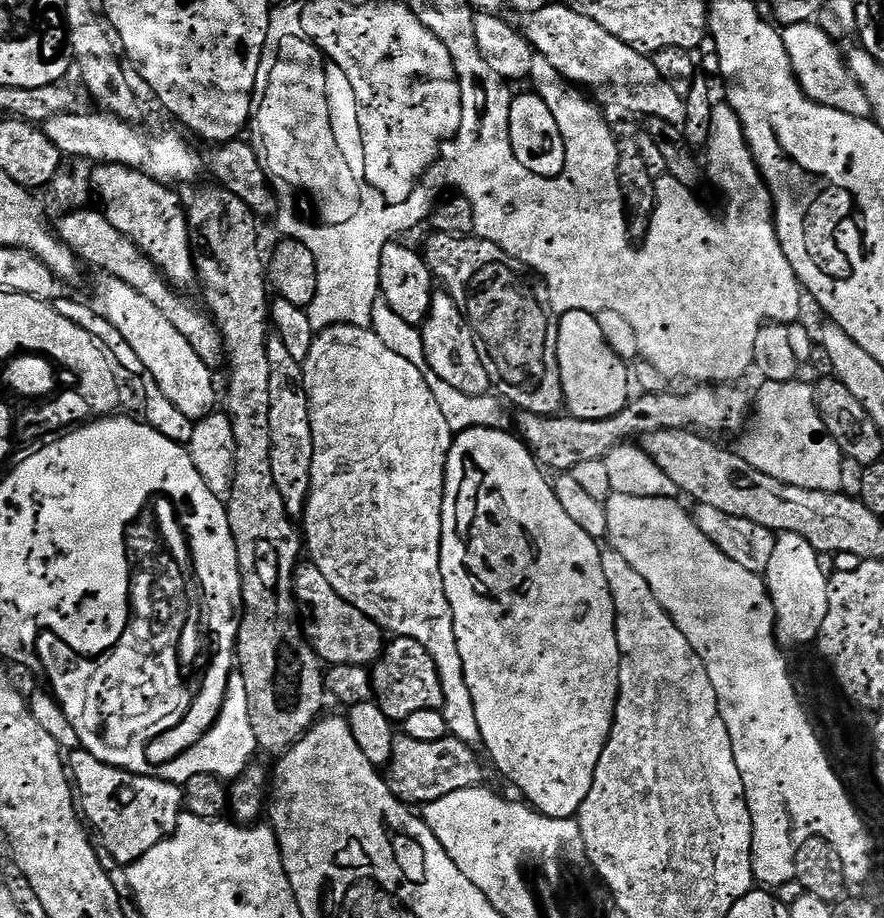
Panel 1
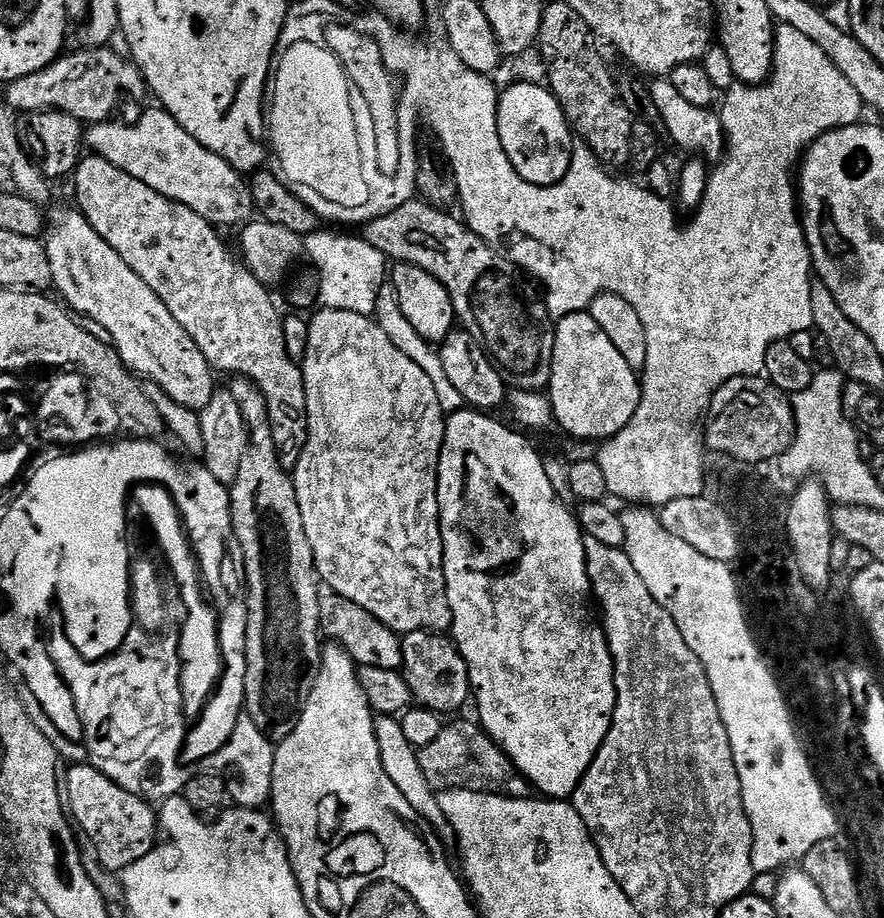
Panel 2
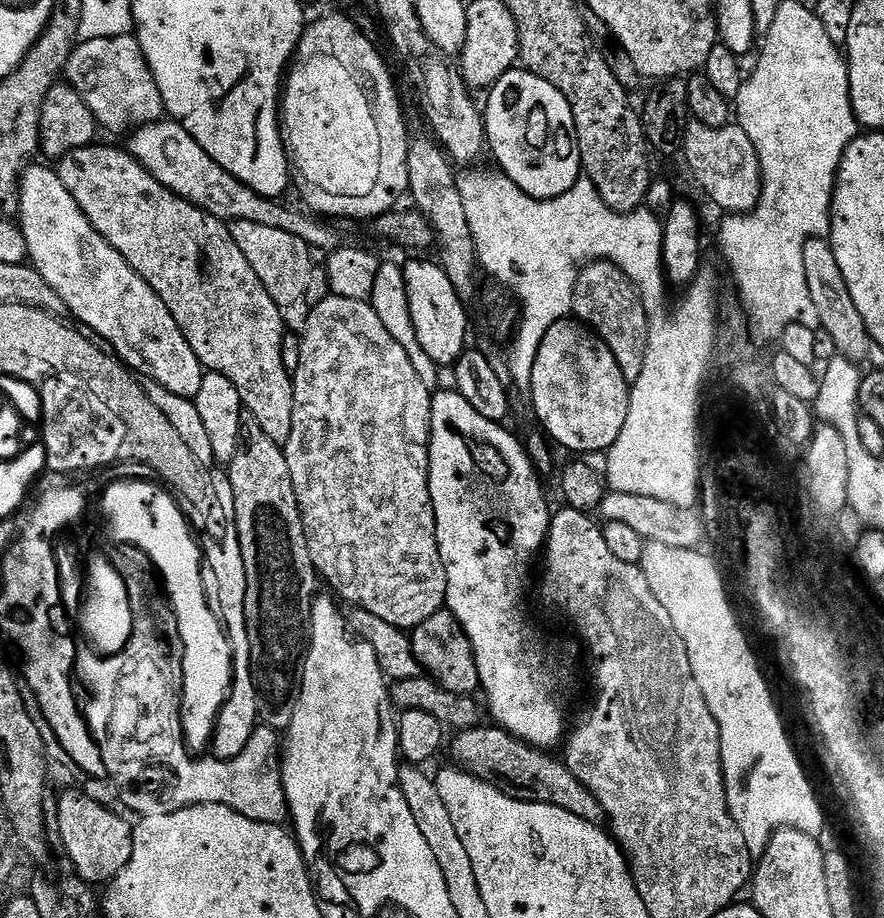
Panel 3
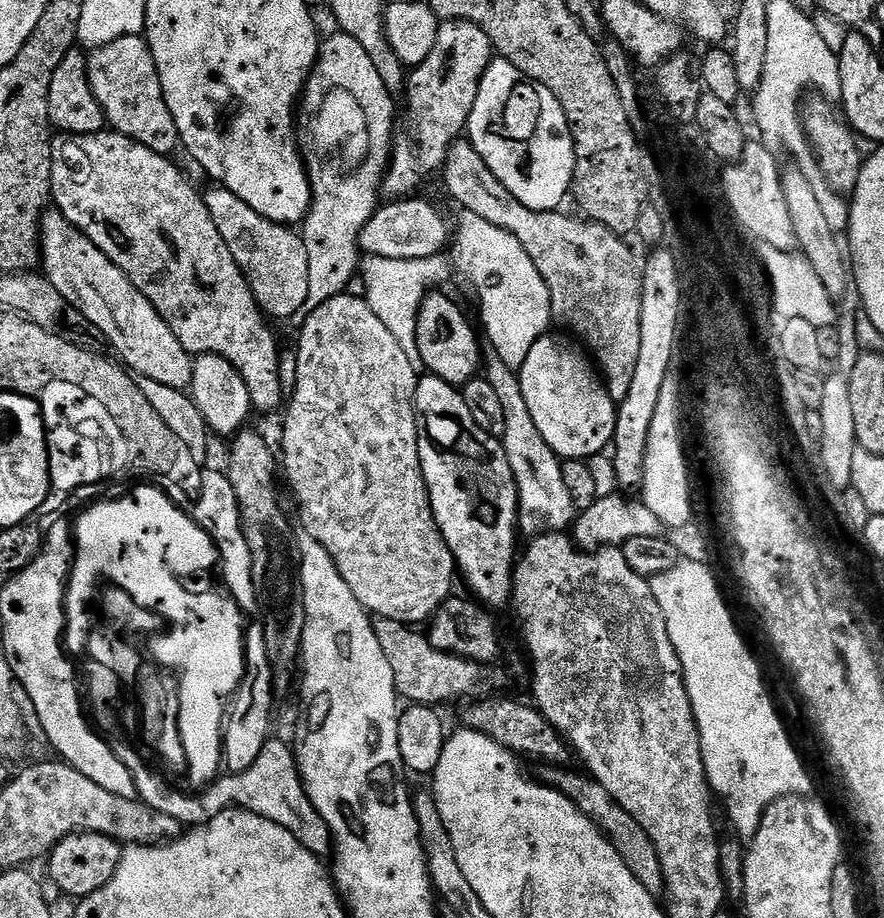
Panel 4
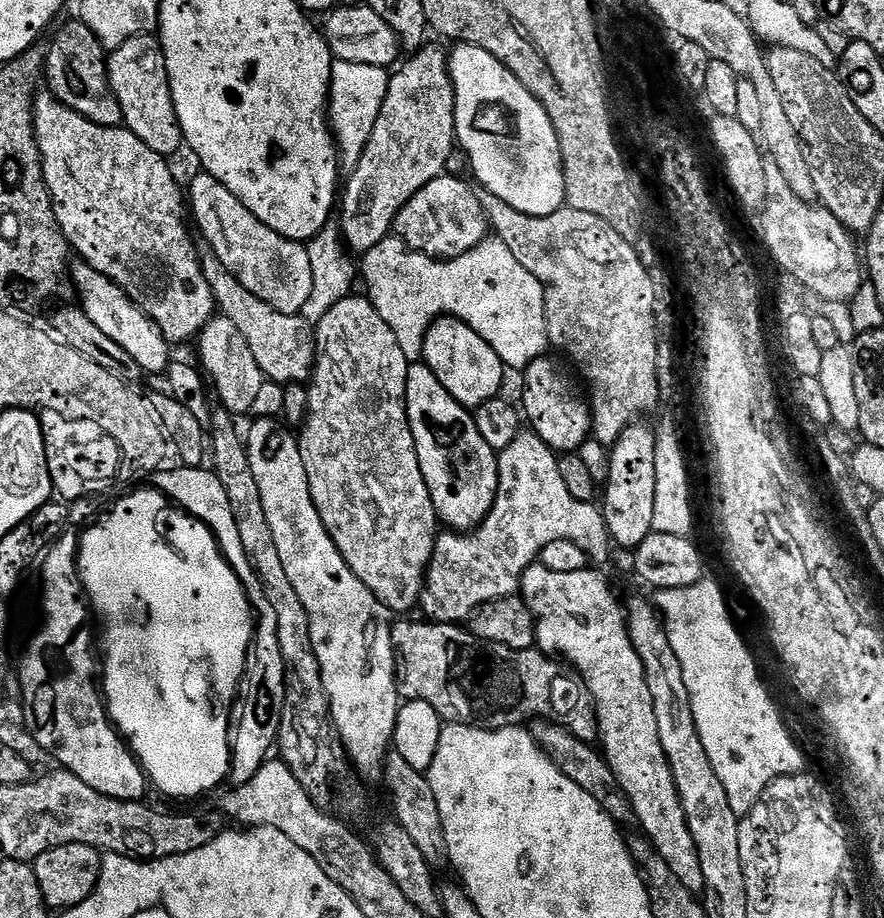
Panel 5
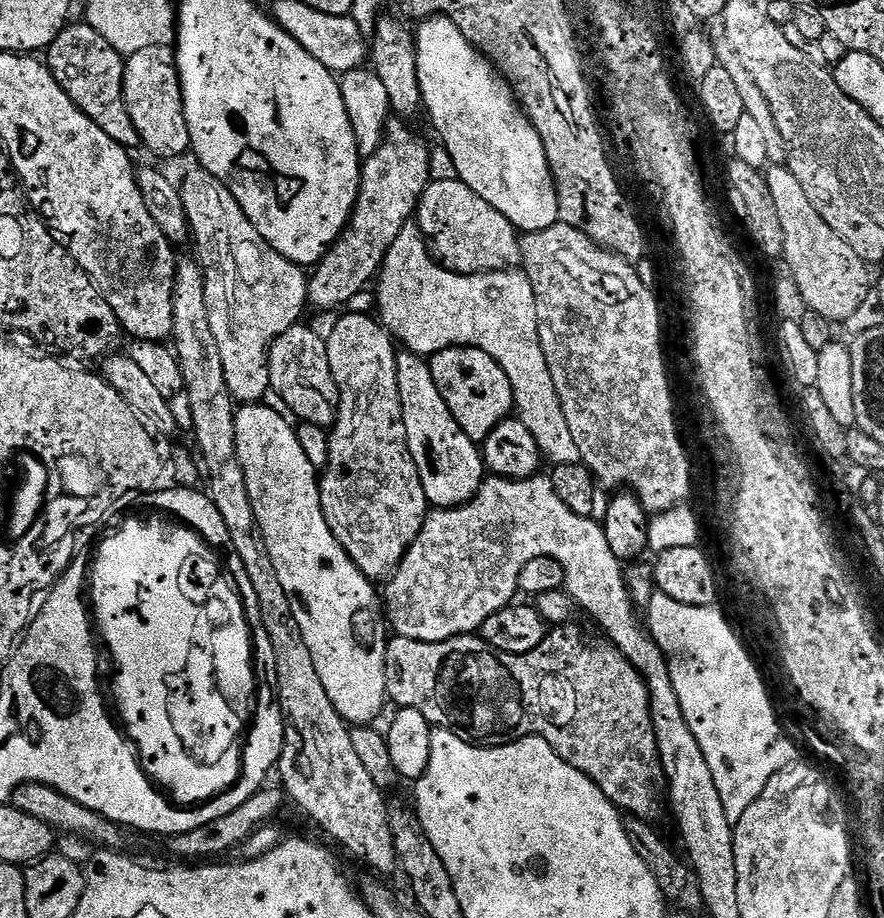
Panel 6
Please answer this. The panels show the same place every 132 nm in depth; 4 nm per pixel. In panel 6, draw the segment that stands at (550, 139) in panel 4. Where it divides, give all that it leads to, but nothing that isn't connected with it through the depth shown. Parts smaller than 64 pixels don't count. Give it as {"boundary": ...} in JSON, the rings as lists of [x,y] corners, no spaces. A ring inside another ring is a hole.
{"boundary":[[[437,14],[429,16],[423,21],[424,24],[418,28],[416,32],[416,57],[418,58],[418,82],[420,83],[420,95],[422,97],[423,107],[432,114],[432,124],[440,131],[440,136],[444,139],[444,144],[448,148],[452,148],[452,152],[456,155],[456,160],[461,164],[459,175],[467,180],[473,188],[483,192],[496,209],[507,214],[508,219],[517,226],[529,224],[529,229],[549,228],[551,224],[557,223],[561,219],[560,216],[560,200],[561,193],[558,191],[558,182],[552,176],[552,166],[548,163],[548,154],[544,149],[544,142],[540,137],[539,130],[532,123],[531,117],[524,111],[515,91],[510,87],[509,81],[494,67],[493,61],[475,43],[471,44],[469,37],[458,27],[452,20],[451,16]]]}

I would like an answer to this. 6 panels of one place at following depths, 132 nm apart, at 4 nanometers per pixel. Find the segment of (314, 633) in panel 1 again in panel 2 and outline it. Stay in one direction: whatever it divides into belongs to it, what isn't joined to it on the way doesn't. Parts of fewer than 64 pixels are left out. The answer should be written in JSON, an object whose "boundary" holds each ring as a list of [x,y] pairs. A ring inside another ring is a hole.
{"boundary":[[[321,583],[318,590],[318,610],[320,611],[320,630],[329,641],[335,642],[350,659],[360,668],[378,666],[382,670],[403,669],[402,640],[396,631],[386,626],[370,610],[362,610],[358,602],[350,602],[350,598],[342,598],[330,587]]]}

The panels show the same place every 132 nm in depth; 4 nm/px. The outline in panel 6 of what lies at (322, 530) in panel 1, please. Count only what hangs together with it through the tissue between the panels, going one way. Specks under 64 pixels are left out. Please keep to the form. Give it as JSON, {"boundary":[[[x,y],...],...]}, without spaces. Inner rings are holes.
{"boundary":[[[352,312],[344,316],[332,328],[332,333],[327,333],[328,357],[330,358],[330,370],[336,379],[336,385],[340,391],[340,404],[336,407],[336,423],[332,425],[328,433],[328,459],[320,476],[320,497],[322,498],[322,510],[326,514],[326,522],[330,530],[338,538],[338,542],[346,550],[346,554],[364,571],[369,578],[376,576],[387,577],[395,569],[414,538],[420,533],[424,525],[424,519],[428,517],[430,505],[426,498],[426,490],[422,478],[418,474],[418,466],[410,454],[410,446],[406,438],[406,422],[402,410],[402,398],[398,390],[398,348],[392,345],[393,333],[384,327],[383,323],[375,315],[367,316],[364,312]]]}

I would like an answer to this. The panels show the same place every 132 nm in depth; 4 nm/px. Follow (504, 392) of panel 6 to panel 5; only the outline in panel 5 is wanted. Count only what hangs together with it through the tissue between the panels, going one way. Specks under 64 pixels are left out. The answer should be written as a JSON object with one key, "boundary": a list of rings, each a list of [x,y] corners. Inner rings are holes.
{"boundary":[[[441,316],[428,327],[424,336],[423,363],[442,382],[442,386],[464,408],[474,410],[501,395],[506,366],[498,354],[468,324],[453,316]]]}

